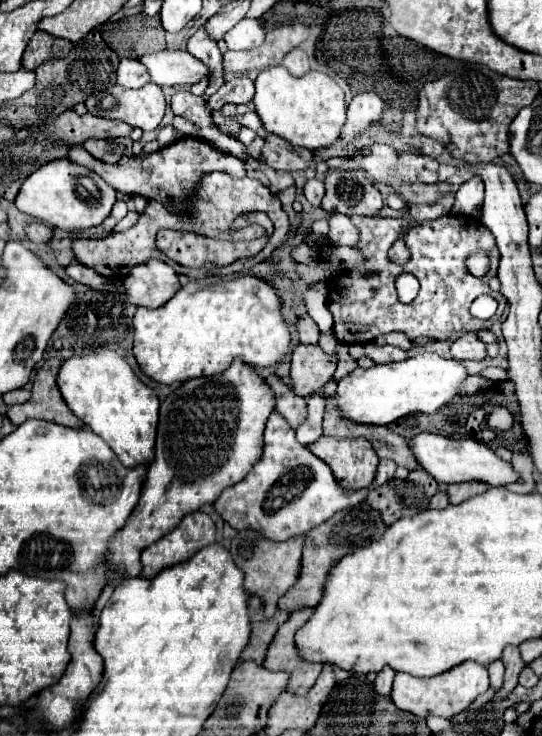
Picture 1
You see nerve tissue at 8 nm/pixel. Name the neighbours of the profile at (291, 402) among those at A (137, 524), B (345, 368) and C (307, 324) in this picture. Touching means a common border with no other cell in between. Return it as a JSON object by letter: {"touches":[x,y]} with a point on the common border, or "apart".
{"A":{"touches":[272,392]},"B":"apart","C":"apart"}

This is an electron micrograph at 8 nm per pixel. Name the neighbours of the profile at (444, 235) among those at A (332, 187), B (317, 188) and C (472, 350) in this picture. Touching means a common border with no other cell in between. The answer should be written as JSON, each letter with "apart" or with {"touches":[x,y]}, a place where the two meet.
{"A":{"touches":[364,216]},"B":"apart","C":{"touches":[467,332]}}

